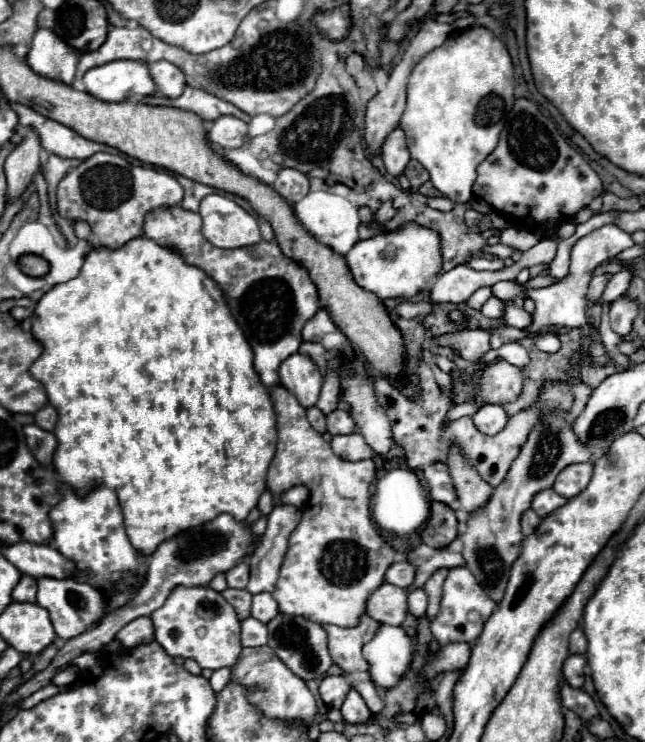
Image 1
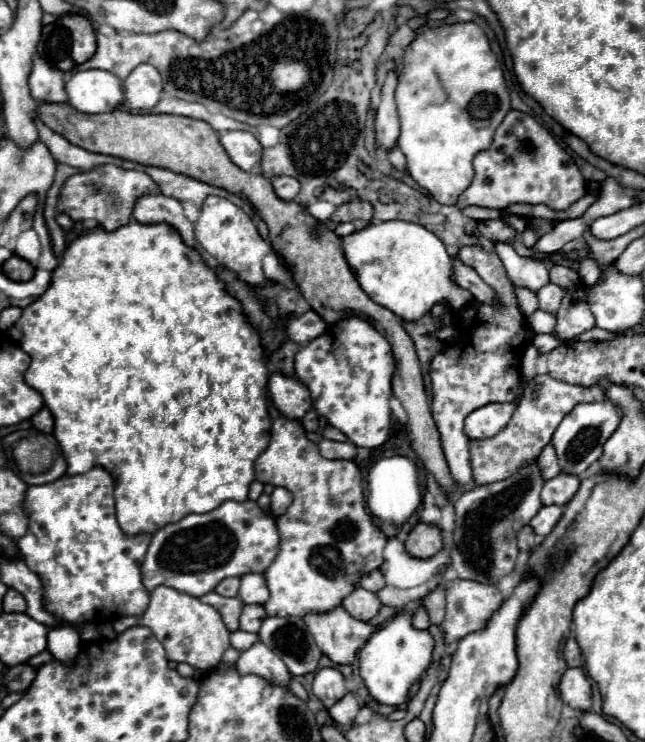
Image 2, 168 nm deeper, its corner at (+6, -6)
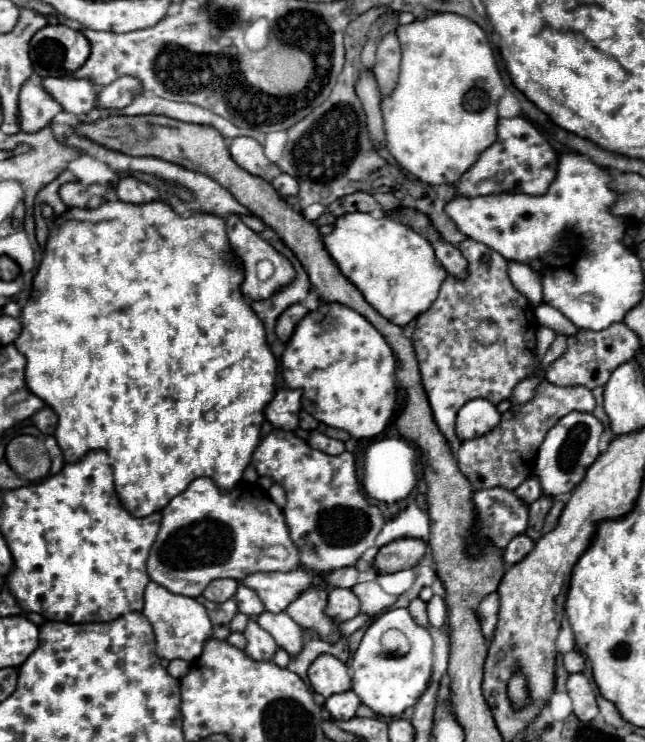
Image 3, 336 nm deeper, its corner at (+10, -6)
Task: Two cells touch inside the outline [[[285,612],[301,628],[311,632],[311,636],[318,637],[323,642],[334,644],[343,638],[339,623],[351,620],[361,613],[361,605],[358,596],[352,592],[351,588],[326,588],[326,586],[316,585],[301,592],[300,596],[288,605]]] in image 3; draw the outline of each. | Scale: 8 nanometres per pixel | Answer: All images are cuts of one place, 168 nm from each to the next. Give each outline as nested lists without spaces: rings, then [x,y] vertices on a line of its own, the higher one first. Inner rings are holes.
[[[316,585],[308,588],[288,605],[285,612],[301,628],[311,632],[311,636],[318,637],[323,642],[334,644],[341,640],[343,635],[340,632],[339,622],[326,614],[328,593],[326,586]]]
[[[328,587],[328,605],[325,611],[336,622],[346,622],[361,613],[358,596],[351,588]]]

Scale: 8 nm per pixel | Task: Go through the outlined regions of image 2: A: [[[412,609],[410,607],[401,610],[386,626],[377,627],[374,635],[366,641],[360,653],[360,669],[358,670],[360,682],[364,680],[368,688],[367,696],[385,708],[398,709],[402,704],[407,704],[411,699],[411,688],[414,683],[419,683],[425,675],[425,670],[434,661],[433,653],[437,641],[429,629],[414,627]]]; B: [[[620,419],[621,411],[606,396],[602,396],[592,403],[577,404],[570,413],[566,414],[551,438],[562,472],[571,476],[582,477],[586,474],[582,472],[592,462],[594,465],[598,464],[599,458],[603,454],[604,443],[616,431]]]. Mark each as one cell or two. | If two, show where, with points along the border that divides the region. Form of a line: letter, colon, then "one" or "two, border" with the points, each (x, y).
A: one
B: one

